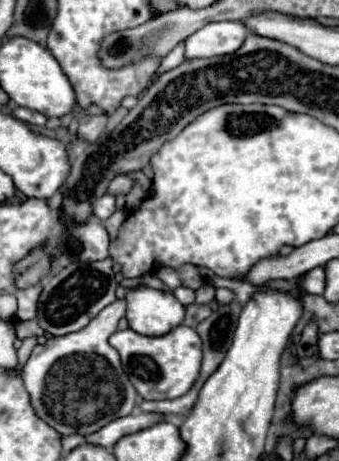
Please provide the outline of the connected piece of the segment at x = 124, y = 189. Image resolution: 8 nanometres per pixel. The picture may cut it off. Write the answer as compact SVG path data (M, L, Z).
M118 175L118 177L114 177L112 181L110 181L110 185L108 185L108 193L110 195L126 195L128 191L130 191L130 187L132 187L132 179L130 179L130 175Z

